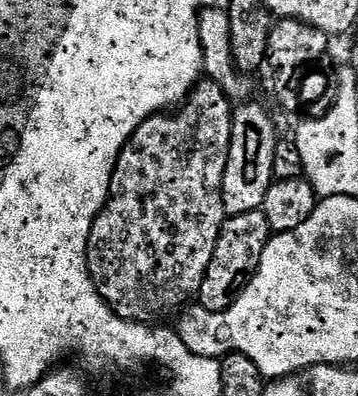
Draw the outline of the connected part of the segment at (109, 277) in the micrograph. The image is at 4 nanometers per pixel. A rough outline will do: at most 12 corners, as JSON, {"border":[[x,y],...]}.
{"border":[[199,81],[142,125],[90,249],[120,319],[201,294],[234,126]]}

